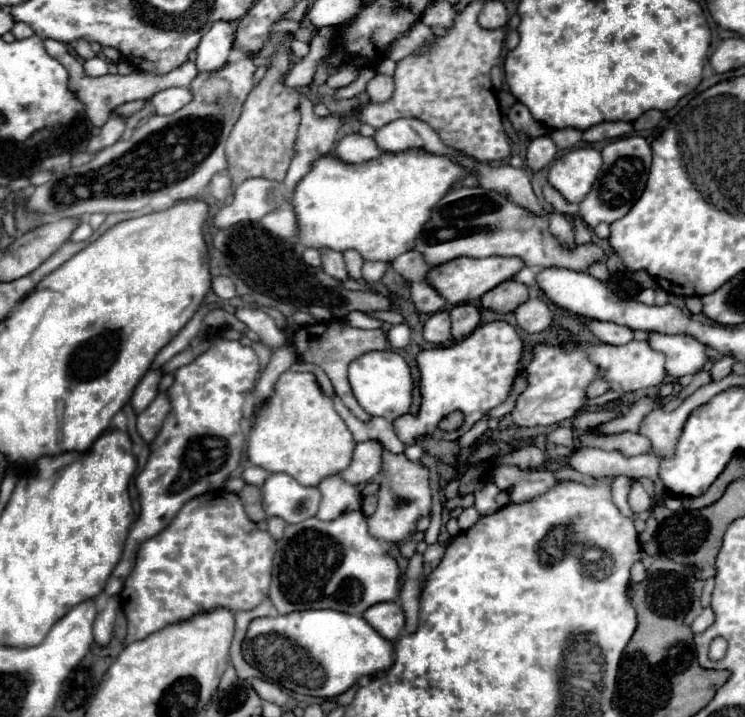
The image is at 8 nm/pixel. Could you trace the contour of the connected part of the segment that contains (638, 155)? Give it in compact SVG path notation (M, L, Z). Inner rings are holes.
M628 136L606 144L602 150L602 158L604 166L598 174L598 182L594 182L588 196L580 202L580 218L588 224L588 228L596 228L602 222L612 224L630 212L630 208L638 202L640 194L646 188L652 166L652 148L646 138Z

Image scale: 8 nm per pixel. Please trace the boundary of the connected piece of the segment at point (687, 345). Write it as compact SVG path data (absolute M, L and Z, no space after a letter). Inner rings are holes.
M650 332L648 344L652 350L662 352L666 356L666 372L672 378L696 374L706 362L704 346L696 338L686 334Z

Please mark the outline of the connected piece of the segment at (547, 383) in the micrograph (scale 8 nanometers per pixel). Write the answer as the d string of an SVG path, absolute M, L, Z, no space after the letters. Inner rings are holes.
M538 346L532 362L524 370L528 374L528 388L520 394L512 418L516 426L552 426L576 416L584 408L584 390L596 380L596 366L582 350L562 352L558 346Z

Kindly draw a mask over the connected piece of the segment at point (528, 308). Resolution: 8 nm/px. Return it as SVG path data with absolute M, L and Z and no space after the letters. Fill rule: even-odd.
M540 298L520 304L514 310L514 316L518 320L518 326L526 332L542 332L552 324L552 318L554 318L548 304Z

